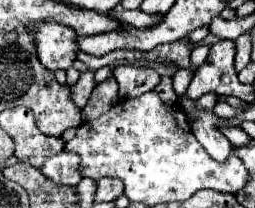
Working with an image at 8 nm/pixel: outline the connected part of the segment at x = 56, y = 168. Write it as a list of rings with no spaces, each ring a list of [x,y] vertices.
[[[60,152],[60,154],[56,154],[56,156],[52,156],[52,158],[46,160],[46,164],[42,168],[42,174],[48,180],[56,182],[56,184],[76,186],[82,180],[80,172],[76,170],[78,162],[80,160],[76,158],[76,154],[72,154],[72,152]]]

